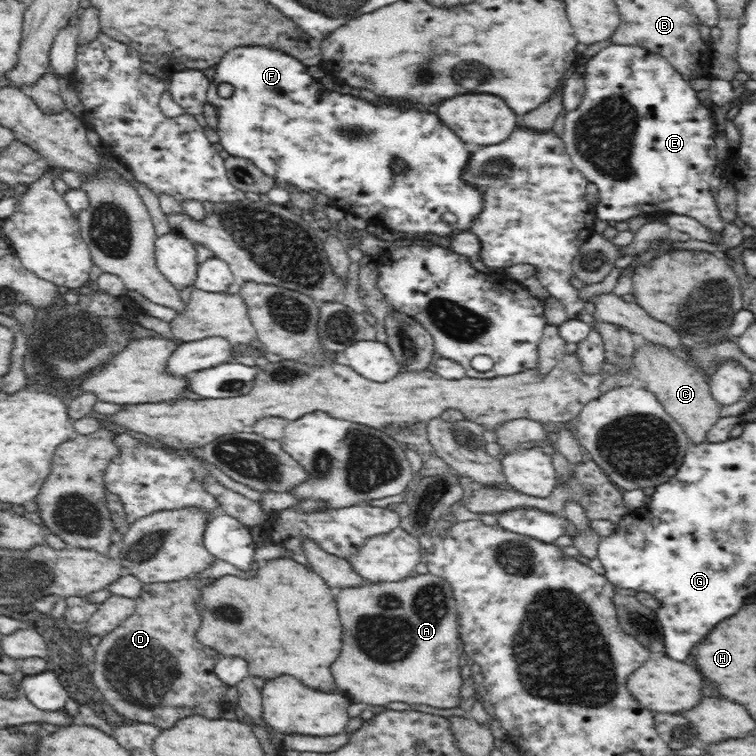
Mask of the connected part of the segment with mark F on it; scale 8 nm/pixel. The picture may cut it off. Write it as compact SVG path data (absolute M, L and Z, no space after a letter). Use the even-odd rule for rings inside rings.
M240 46L240 48L232 48L230 52L224 54L224 60L216 66L216 74L214 74L213 85L208 87L207 102L212 106L216 106L218 125L215 131L218 134L219 142L223 149L228 152L229 156L245 158L251 160L264 174L268 174L270 178L275 178L278 187L286 186L286 184L294 184L298 190L309 191L316 190L320 194L326 194L330 197L331 204L340 208L342 211L352 212L360 218L365 219L368 223L380 224L382 228L387 230L398 230L398 232L408 232L408 234L436 234L436 236L444 236L446 234L455 234L456 230L468 231L472 222L478 219L480 212L484 211L483 192L479 192L479 188L462 179L462 174L466 170L466 162L470 162L471 154L466 150L466 142L462 142L450 128L446 128L440 118L436 114L428 114L428 112L418 112L418 110L406 110L406 108L398 108L398 106L372 106L366 100L358 100L354 96L346 96L346 94L338 94L338 92L326 92L322 90L322 84L318 84L306 70L304 64L300 64L296 58L286 56L284 52L278 50L270 50L264 46ZM226 82L234 86L234 92L229 98L223 98L218 95L217 85ZM396 158L404 161L404 170L393 172L391 162ZM444 214L454 214L456 222L450 224L446 222L442 216Z

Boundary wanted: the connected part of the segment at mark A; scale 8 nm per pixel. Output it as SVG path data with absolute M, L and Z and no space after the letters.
M415 573L396 582L366 582L358 588L343 588L335 601L344 628L344 648L340 650L340 660L332 664L332 676L346 697L372 707L389 706L392 702L426 704L434 708L456 708L462 704L456 599L444 577Z

